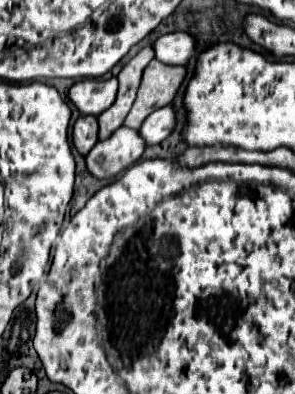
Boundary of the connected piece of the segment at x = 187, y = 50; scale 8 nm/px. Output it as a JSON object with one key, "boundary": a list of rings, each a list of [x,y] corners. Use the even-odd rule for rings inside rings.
{"boundary":[[[176,31],[176,33],[166,33],[162,37],[158,37],[152,45],[152,49],[156,51],[156,59],[166,63],[166,65],[186,65],[194,53],[194,39],[188,35],[188,33],[182,33],[182,31]]]}

